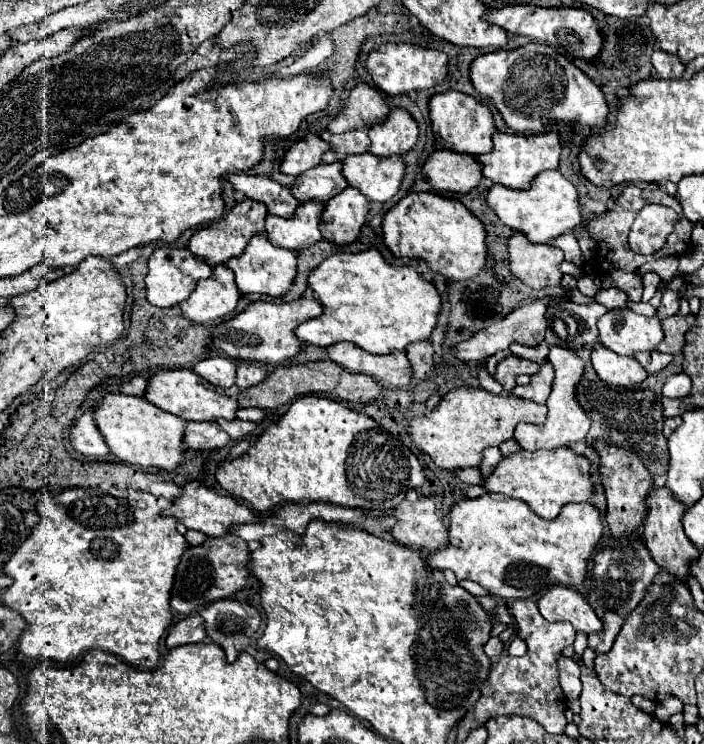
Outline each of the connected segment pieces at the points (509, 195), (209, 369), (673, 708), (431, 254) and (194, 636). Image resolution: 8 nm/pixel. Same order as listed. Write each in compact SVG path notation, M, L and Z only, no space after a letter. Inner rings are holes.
M558 169L540 173L536 181L532 181L532 189L528 191L516 191L504 185L494 185L488 191L486 201L508 227L524 233L532 243L550 243L558 235L574 231L574 227L582 223L578 191Z
M212 357L212 359L204 359L200 363L194 365L194 371L204 377L208 383L216 385L216 387L232 387L236 381L236 363L230 359L222 359L222 357Z
M668 697L668 699L664 699L664 701L660 701L658 705L656 705L656 711L654 711L654 717L658 717L662 723L668 723L668 719L670 719L670 715L674 715L674 713L680 713L682 711L682 701L680 699L676 699L676 697Z
M408 193L404 195L382 221L384 243L396 257L424 259L434 273L452 281L466 281L480 273L488 261L486 229L458 199L442 197L438 193Z
M190 615L170 627L168 637L166 637L166 645L170 649L174 649L180 645L188 645L188 643L202 643L204 639L206 639L206 629L204 629L202 617Z

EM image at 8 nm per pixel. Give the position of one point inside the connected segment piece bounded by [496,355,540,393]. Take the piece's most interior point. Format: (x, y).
(508, 369)

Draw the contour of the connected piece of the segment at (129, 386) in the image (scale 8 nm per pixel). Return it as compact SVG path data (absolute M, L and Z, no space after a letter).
M136 375L130 383L124 383L120 387L120 391L122 393L128 393L128 395L134 395L134 397L144 397L146 387L148 387L148 379L142 377L142 375Z

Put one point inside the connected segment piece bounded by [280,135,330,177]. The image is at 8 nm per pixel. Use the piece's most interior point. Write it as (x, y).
(307, 154)

